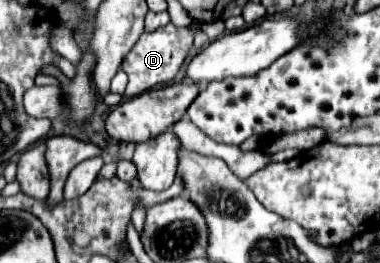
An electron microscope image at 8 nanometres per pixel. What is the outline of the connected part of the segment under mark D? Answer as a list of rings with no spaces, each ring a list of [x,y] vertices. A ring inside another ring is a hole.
[[[193,20],[191,26],[185,28],[177,28],[175,24],[167,24],[165,28],[157,28],[151,34],[141,34],[139,42],[133,46],[133,50],[125,56],[121,68],[127,72],[129,76],[129,84],[125,90],[125,98],[133,98],[139,96],[151,88],[157,88],[161,84],[167,84],[175,78],[175,74],[179,72],[185,56],[189,54],[191,46],[193,46],[193,28],[201,26],[201,22]]]

